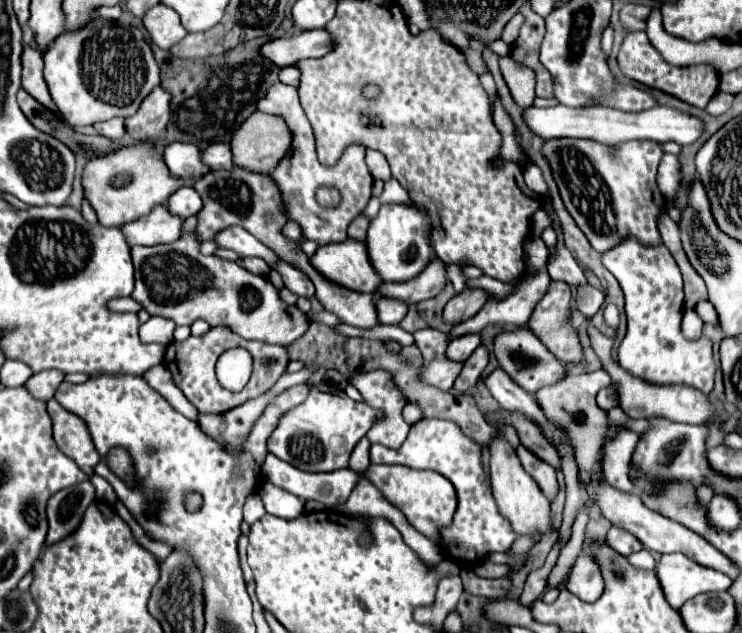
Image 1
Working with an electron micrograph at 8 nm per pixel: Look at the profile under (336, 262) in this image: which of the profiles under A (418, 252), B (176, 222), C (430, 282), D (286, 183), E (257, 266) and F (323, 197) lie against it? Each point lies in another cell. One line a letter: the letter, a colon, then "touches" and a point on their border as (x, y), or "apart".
A: touches (371, 262)
B: apart
C: touches (379, 286)
D: touches (334, 241)
E: apart
F: apart

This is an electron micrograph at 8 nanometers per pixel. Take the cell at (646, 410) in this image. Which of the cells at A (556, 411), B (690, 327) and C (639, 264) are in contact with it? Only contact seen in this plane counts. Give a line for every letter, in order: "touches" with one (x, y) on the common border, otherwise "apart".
A: touches (608, 375)
B: apart
C: touches (660, 385)

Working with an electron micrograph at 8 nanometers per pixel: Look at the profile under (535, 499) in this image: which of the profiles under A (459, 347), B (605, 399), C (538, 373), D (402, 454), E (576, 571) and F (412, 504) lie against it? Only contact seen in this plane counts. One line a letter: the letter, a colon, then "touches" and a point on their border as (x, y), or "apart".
A: apart
B: apart
C: apart
D: touches (500, 511)
E: apart
F: apart

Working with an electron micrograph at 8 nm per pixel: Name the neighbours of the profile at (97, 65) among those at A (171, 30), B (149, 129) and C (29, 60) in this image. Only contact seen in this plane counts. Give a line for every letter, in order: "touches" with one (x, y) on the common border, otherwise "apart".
A: touches (146, 33)
B: touches (142, 101)
C: touches (47, 85)

